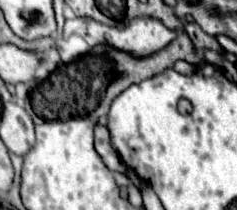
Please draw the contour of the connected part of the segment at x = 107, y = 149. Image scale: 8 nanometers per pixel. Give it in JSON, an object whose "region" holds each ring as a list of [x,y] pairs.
{"region":[[[97,125],[97,127],[95,127],[95,151],[101,155],[103,163],[105,163],[111,171],[125,173],[125,165],[123,165],[123,161],[119,159],[115,147],[111,145],[111,135],[109,135],[109,129],[107,129],[105,125]]]}

